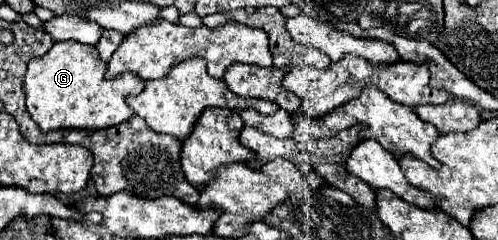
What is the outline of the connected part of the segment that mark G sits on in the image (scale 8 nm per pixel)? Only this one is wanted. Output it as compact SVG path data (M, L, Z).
M59 41L45 55L31 59L23 75L23 93L29 117L43 133L57 129L103 129L127 121L133 111L125 103L127 95L143 91L145 81L127 71L115 79L105 79L105 63L93 45L79 41Z

